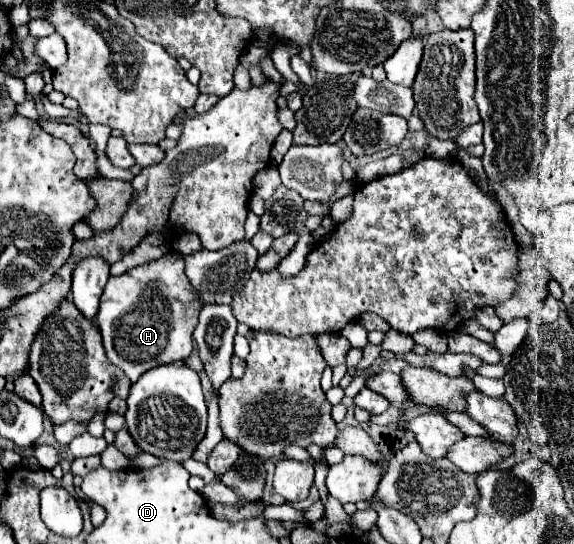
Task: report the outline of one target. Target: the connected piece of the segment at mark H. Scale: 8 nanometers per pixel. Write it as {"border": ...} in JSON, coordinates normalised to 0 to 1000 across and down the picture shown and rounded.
{"border":[[[293,465],[216,506],[192,509],[167,579],[192,667],[206,671],[233,704],[258,678],[321,664],[334,649],[334,612],[345,597],[348,568],[352,553],[331,531],[317,472],[296,472]]]}

